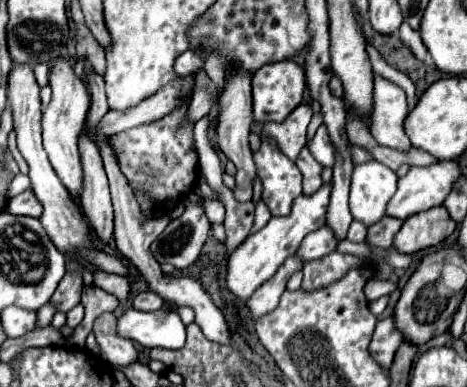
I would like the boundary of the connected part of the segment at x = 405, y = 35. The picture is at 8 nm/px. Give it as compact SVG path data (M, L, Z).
M401 24L401 28L399 28L399 36L401 36L401 42L403 42L403 46L405 48L409 48L411 50L411 54L417 58L417 60L425 60L425 56L427 56L427 48L423 46L423 42L421 42L421 38L419 38L419 32L417 30L413 30L413 28L409 28L409 24Z

